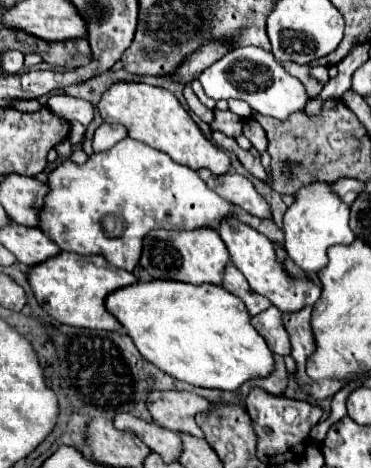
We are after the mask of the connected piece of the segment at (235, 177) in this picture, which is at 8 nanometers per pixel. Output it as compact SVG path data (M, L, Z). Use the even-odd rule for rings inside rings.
M196 170L198 176L208 184L210 190L214 190L218 196L224 200L242 206L246 212L260 216L260 218L270 218L270 206L266 200L254 190L252 182L246 176L240 174L222 174L214 176L208 170Z

